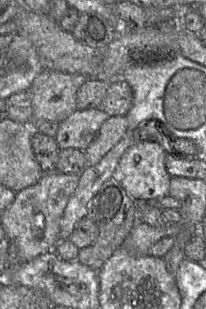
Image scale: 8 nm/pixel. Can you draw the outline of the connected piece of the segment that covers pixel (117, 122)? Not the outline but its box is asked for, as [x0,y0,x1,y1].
[84,116,127,167]

